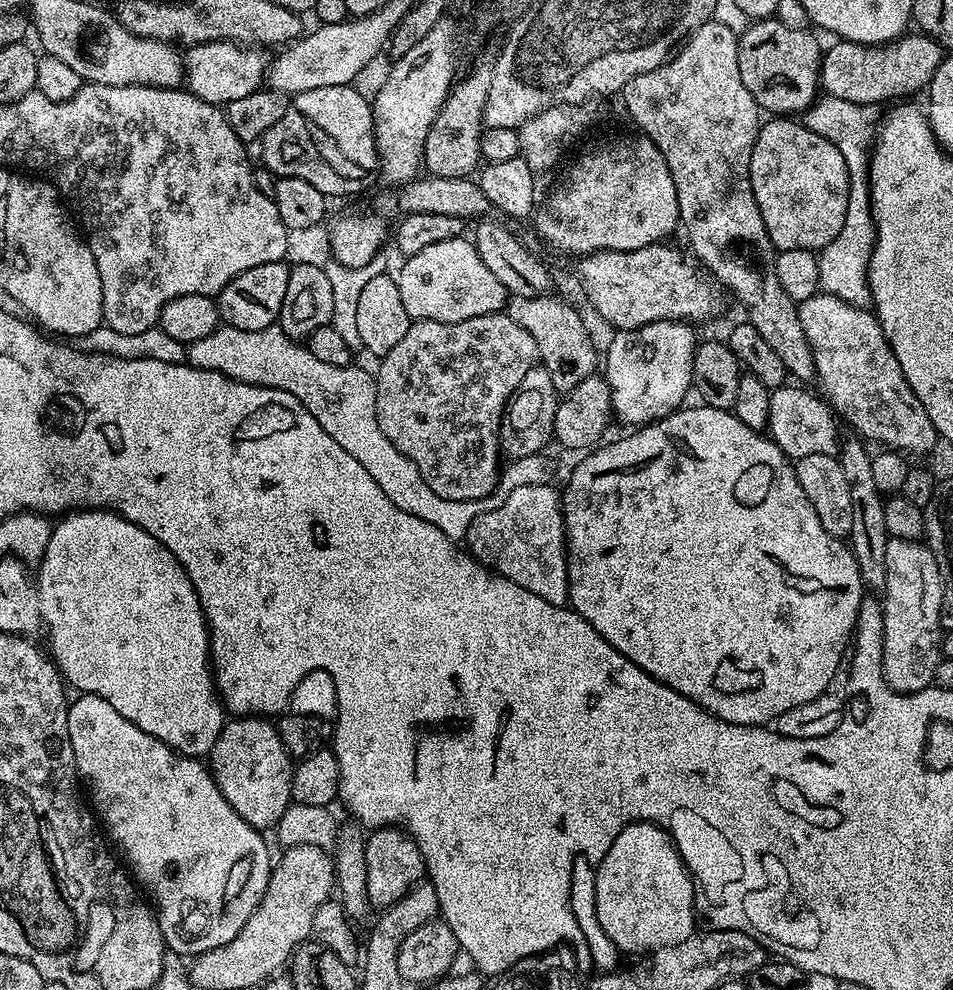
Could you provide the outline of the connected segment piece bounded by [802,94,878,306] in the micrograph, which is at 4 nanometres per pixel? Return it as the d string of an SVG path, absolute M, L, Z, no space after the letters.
M824 94L812 101L802 113L802 122L814 134L822 134L842 154L846 162L848 179L851 180L850 194L846 202L846 222L838 230L838 238L818 252L818 278L821 293L842 298L842 302L864 306L871 299L868 289L868 263L876 241L876 227L872 221L872 198L868 183L868 162L874 137L878 132L878 112L875 104L855 104L846 98L834 98Z

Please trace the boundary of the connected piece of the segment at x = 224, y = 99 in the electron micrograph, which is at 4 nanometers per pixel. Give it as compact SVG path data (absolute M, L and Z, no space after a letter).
M229 40L191 45L182 56L187 91L202 102L217 106L226 106L238 98L246 98L246 94L261 91L270 60L260 52L263 51L259 47L235 44Z

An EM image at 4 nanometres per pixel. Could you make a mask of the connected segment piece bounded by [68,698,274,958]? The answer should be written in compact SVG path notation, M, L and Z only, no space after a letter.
M95 698L76 699L73 699L68 706L70 746L74 750L76 771L83 787L86 789L87 795L90 797L91 807L94 809L106 836L106 831L108 831L109 837L107 836L107 839L111 841L114 848L114 843L116 843L117 849L115 848L115 851L119 853L122 860L122 855L124 855L125 861L123 860L123 863L126 865L131 879L141 889L144 887L148 891L149 897L147 896L147 899L154 909L156 921L164 935L167 951L169 953L177 952L180 956L188 956L187 958L195 958L201 956L203 952L226 946L228 942L234 942L234 938L238 938L238 932L242 930L242 926L246 926L250 914L254 914L254 910L260 907L262 898L266 894L268 879L274 867L273 857L268 857L268 844L260 837L263 836L261 829L250 826L248 822L238 818L234 806L230 806L226 802L226 798L220 796L220 792L214 787L211 779L206 778L206 768L203 763L192 762L186 768L176 768L176 760L168 760L168 752L160 752L160 746L163 744L160 740L151 739L145 732L140 732L138 726L125 722L122 717L117 716L114 709L109 708L105 700Z

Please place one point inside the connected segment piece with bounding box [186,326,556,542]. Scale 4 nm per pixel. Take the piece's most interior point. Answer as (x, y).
(343, 400)

